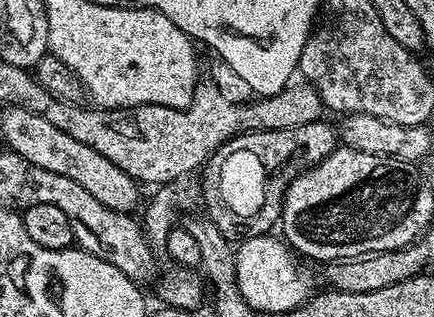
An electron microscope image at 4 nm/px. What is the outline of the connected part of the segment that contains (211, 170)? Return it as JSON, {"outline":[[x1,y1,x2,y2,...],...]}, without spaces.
{"outline":[[328,120,292,126,282,130,251,130,229,138,205,161,199,177,199,198,205,201,204,213,218,226,219,232,232,244,246,242,260,234,270,233,281,216,281,199,289,186,304,170,317,166,339,145,339,130]]}

